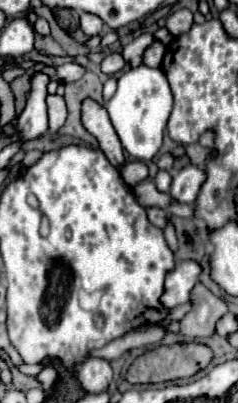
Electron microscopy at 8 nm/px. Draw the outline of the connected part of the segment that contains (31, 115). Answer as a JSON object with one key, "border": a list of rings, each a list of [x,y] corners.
{"border":[[[37,71],[31,77],[31,89],[27,97],[27,107],[19,115],[19,129],[23,133],[23,139],[37,139],[47,133],[47,85],[51,77]]]}

